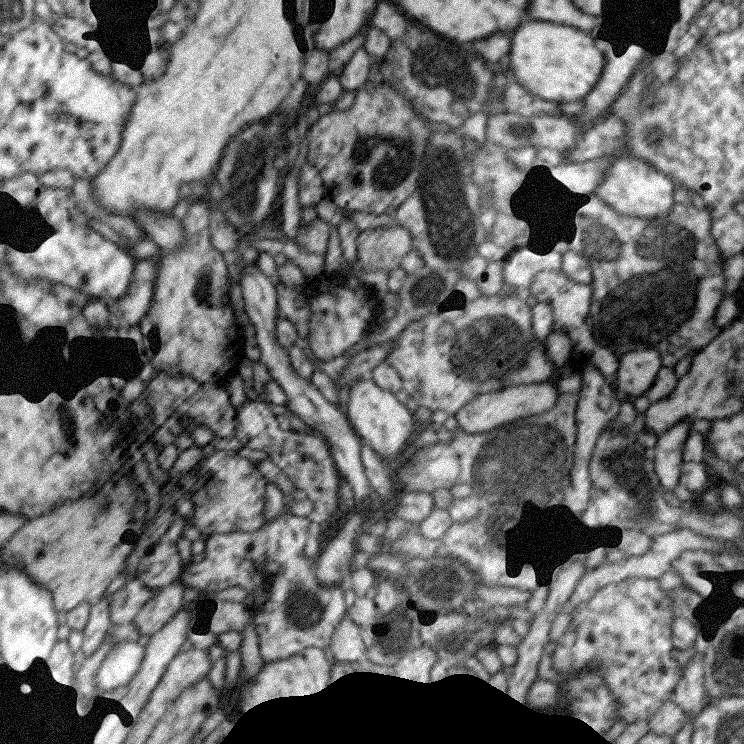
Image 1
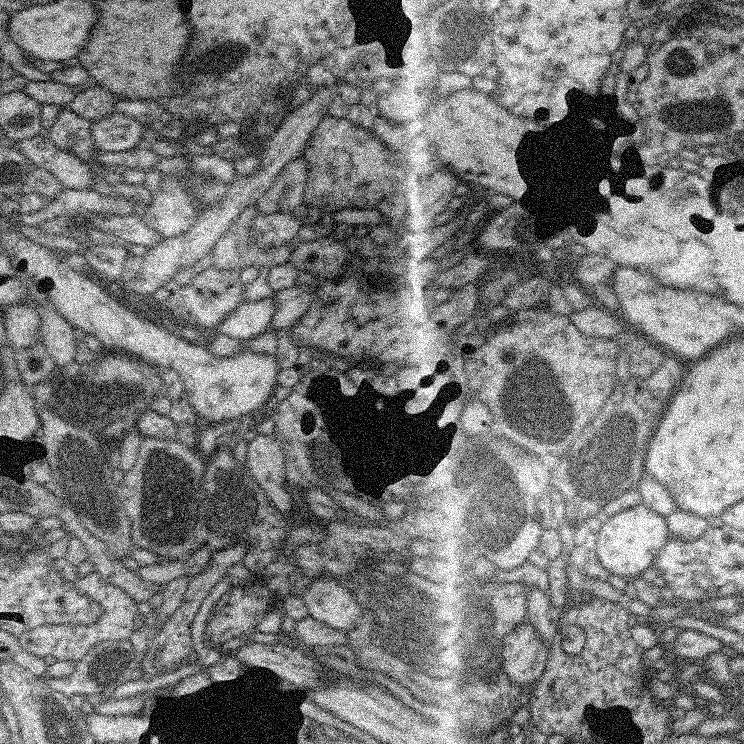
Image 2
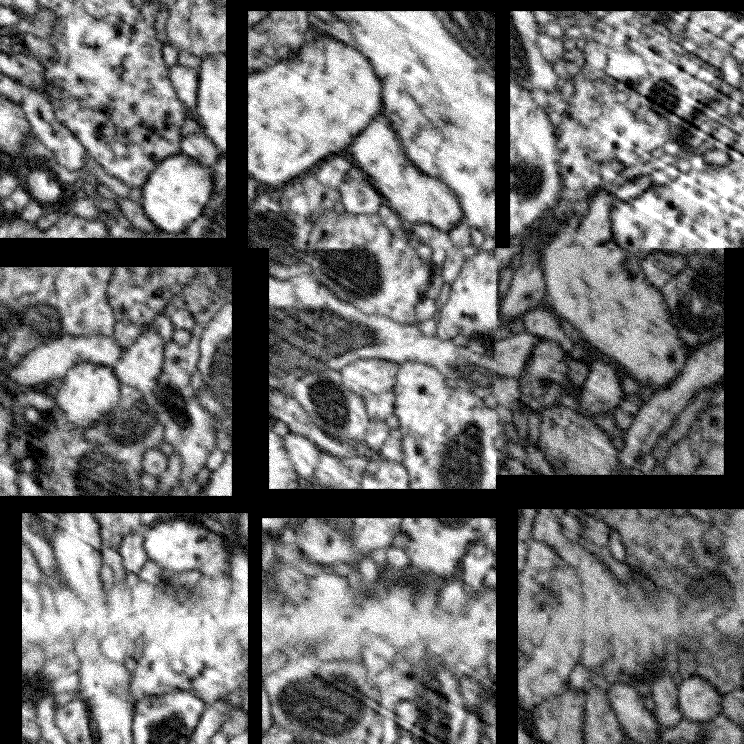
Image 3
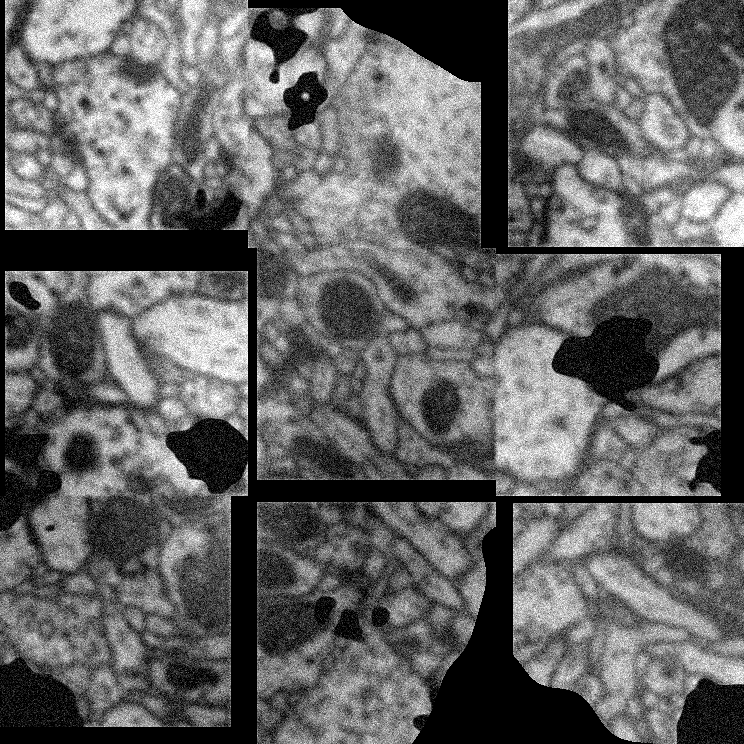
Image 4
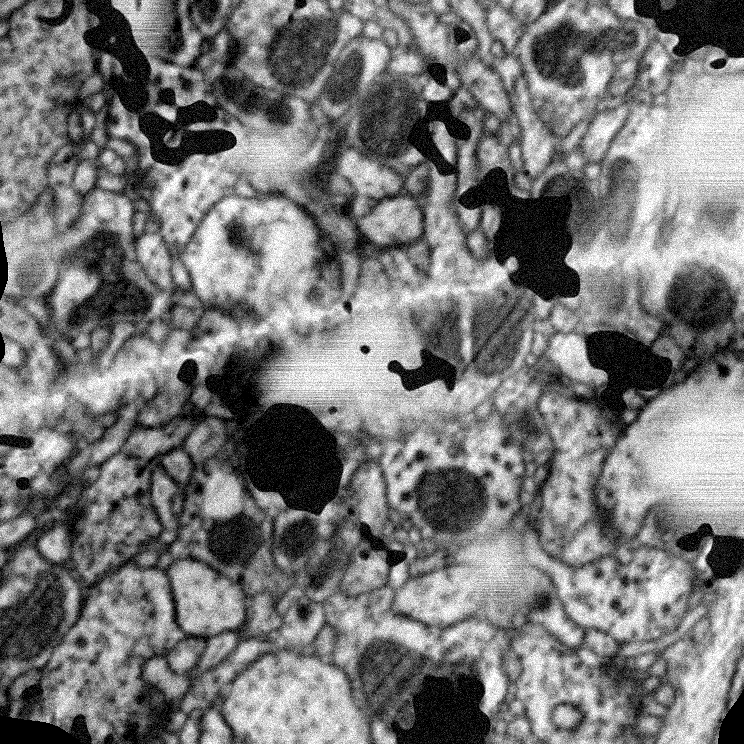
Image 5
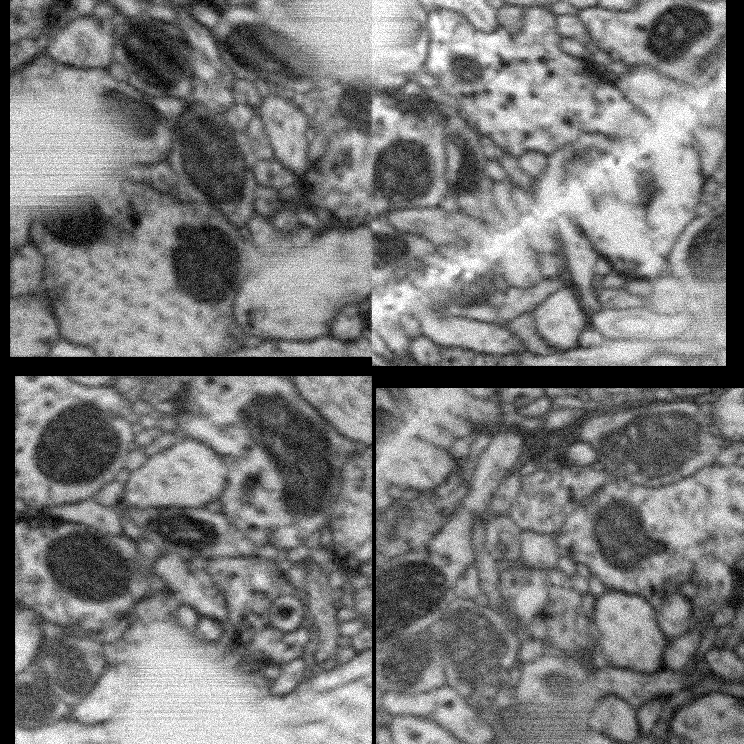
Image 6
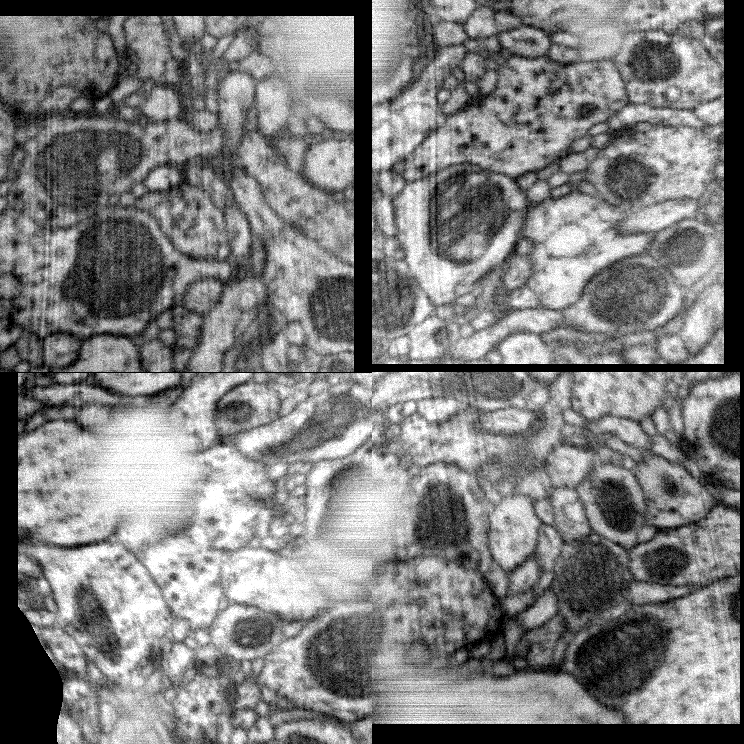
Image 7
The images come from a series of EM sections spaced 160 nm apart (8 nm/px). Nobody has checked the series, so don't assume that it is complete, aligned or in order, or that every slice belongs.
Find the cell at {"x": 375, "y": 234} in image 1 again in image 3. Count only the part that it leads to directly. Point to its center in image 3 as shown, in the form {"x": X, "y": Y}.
{"x": 366, "y": 377}

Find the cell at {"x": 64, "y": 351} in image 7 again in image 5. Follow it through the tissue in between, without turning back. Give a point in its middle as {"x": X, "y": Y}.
{"x": 188, "y": 649}

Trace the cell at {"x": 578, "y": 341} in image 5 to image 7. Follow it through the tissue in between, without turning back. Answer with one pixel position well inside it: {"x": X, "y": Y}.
{"x": 513, "y": 532}

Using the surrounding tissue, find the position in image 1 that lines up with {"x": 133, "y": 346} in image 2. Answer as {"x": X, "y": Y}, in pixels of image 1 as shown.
{"x": 370, "y": 545}

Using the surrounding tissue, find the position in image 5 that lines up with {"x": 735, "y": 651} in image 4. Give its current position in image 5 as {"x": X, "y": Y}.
{"x": 87, "y": 238}

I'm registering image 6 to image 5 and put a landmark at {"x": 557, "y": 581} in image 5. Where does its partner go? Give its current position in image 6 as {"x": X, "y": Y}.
{"x": 146, "y": 577}

